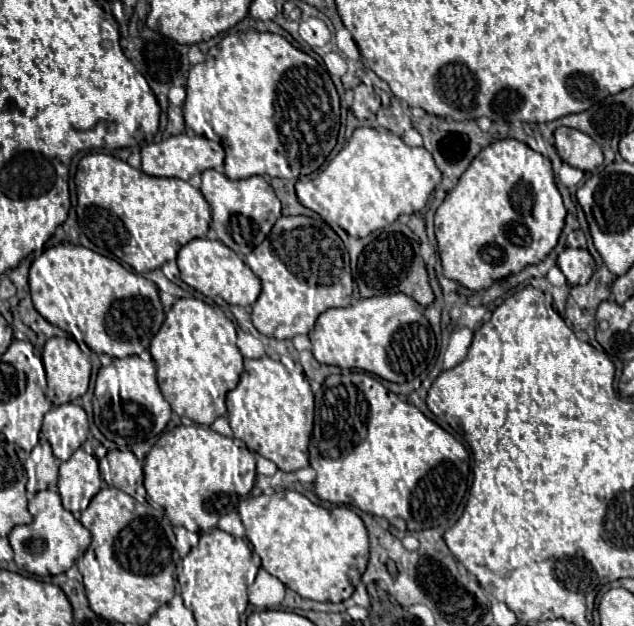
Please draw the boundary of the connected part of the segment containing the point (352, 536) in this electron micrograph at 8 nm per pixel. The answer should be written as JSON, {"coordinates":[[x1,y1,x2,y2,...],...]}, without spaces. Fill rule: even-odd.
{"coordinates":[[275,491,273,495,245,497,239,501,239,515,247,531,247,539,253,543,255,553,261,557,261,565,267,573,277,577,283,585,293,589,305,599,341,603,351,597,367,569,369,537,361,517,349,507,321,507,311,503,297,491]]}

